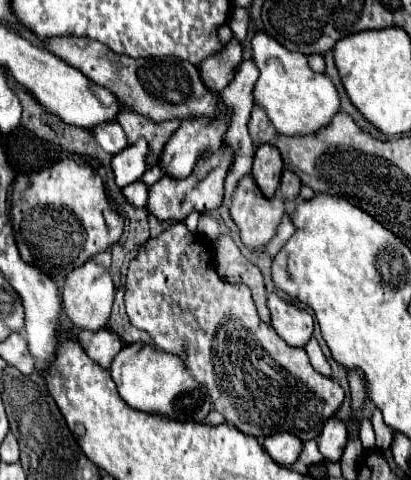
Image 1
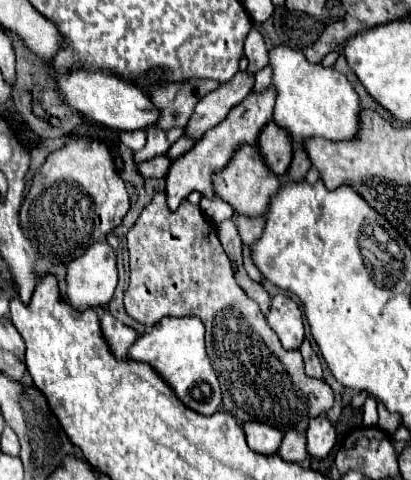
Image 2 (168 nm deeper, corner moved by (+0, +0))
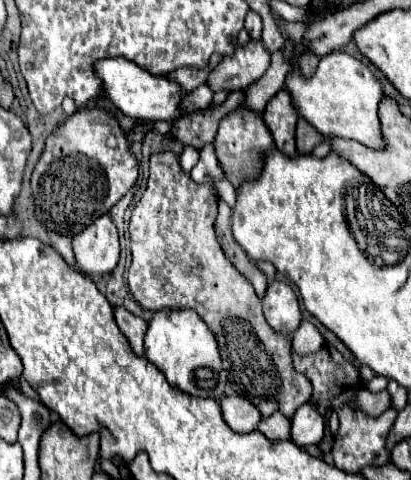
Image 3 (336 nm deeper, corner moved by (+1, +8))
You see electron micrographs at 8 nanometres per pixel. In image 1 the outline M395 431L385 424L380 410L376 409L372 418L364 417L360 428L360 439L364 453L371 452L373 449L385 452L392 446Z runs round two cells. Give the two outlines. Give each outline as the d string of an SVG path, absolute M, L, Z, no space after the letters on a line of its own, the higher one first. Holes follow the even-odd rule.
M378 409L375 410L370 421L372 422L373 431L376 437L376 450L383 453L392 446L395 431L385 424L382 412Z
M367 417L362 419L359 441L362 443L364 453L376 449L376 437L373 431L372 422Z

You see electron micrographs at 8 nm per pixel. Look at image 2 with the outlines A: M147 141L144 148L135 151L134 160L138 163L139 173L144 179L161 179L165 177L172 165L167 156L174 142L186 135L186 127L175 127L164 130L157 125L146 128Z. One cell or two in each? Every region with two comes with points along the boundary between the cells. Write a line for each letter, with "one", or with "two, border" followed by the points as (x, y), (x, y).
A: two, border (166, 153), (154, 155), (138, 163)

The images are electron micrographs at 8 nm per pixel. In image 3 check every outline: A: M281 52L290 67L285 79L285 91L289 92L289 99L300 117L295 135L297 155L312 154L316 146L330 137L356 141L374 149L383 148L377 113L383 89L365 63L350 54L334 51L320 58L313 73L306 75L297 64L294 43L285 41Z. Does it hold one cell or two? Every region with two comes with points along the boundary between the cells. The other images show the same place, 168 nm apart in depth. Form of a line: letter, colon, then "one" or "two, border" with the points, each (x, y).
A: two, border (300, 118), (305, 119), (326, 139)

